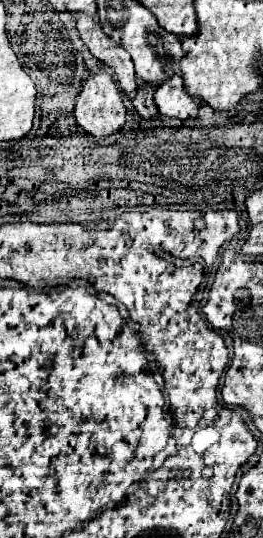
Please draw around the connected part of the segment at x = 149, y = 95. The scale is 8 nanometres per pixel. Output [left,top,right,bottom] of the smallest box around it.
[133,85,159,121]

